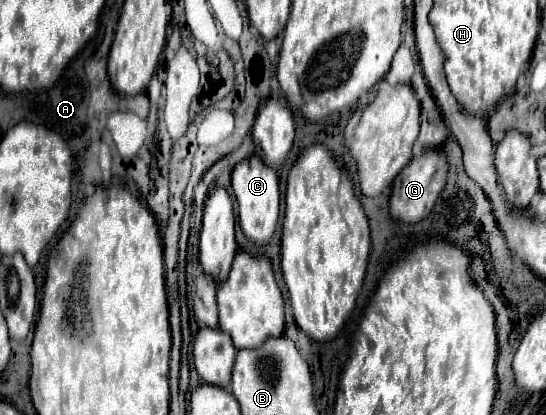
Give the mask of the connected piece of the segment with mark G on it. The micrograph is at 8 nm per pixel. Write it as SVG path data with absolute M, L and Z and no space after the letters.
M440 147L426 149L420 157L414 157L394 179L392 197L390 197L392 217L404 223L416 223L424 219L432 211L442 189L446 187L446 179L448 179L448 161L446 161L446 153Z

